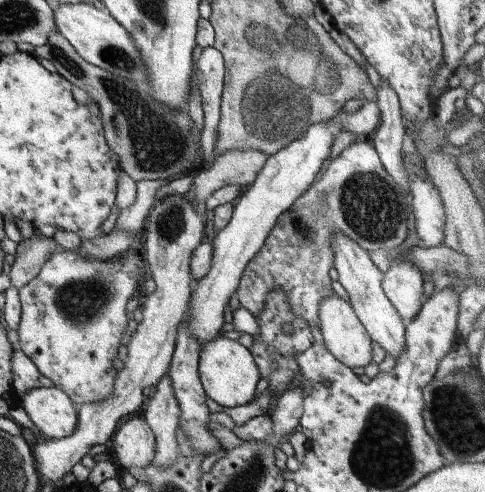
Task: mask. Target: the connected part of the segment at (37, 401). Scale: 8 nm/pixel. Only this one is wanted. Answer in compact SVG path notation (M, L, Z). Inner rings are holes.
M38 386L16 396L31 422L40 432L41 439L60 440L70 436L78 424L77 405L68 394L55 386Z

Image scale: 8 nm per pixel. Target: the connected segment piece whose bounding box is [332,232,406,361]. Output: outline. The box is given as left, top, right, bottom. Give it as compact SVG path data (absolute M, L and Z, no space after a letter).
M336 232L332 236L332 252L334 252L334 277L346 290L358 320L368 330L371 340L380 344L385 352L394 355L398 361L400 354L404 352L406 321L398 314L398 311L384 294L382 288L383 273L370 259L370 254L360 248L354 240L348 239L342 232Z

